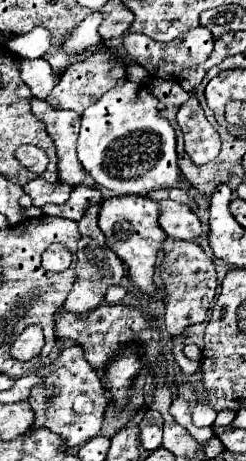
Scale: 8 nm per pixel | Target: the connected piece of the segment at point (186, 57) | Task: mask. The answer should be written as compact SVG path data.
M198 26L194 30L188 30L186 34L180 34L176 40L172 40L168 44L160 44L160 42L156 42L156 40L144 36L144 34L126 34L122 44L124 44L126 54L136 64L146 68L148 74L152 74L156 78L162 78L162 80L174 80L174 78L178 78L180 70L196 68L198 64L202 64L212 54L214 38L208 30L202 30L202 26Z

